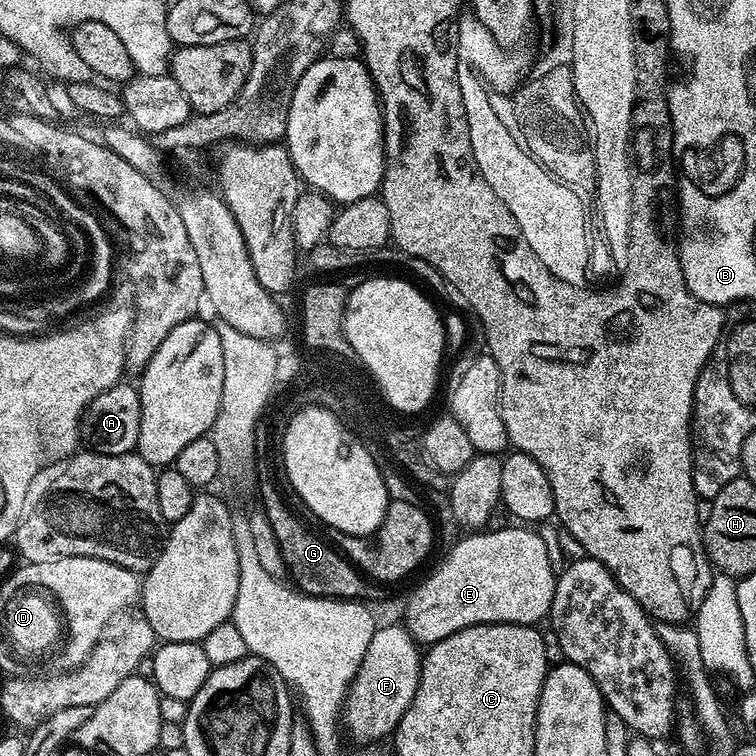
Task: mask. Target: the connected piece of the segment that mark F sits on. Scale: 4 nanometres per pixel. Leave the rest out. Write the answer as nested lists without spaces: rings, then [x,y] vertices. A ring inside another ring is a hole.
[[[381,623],[370,638],[370,646],[366,650],[366,658],[362,658],[362,666],[344,700],[342,724],[354,739],[361,745],[368,746],[380,742],[383,736],[391,737],[395,733],[398,722],[406,710],[410,710],[410,702],[414,702],[414,694],[420,681],[421,645],[416,643],[403,623]]]

